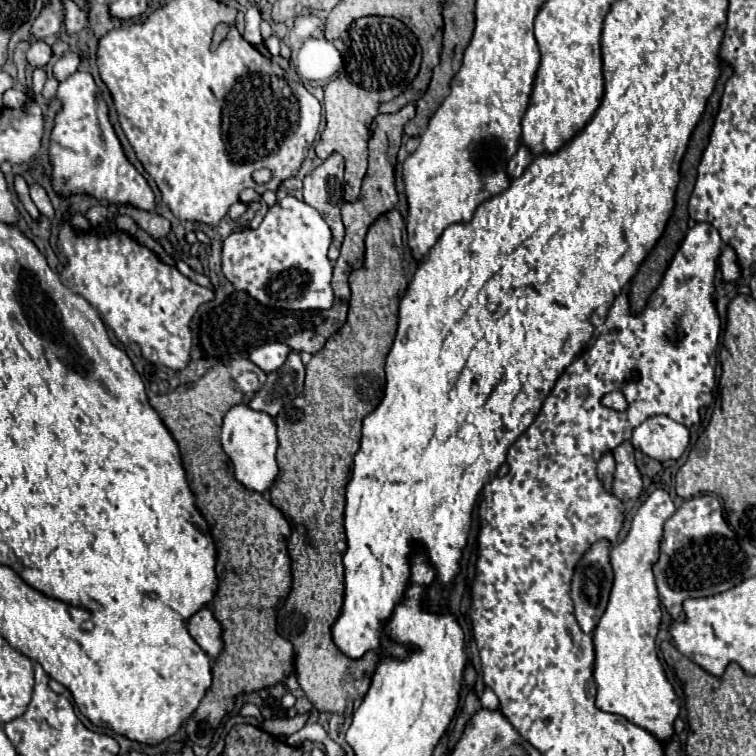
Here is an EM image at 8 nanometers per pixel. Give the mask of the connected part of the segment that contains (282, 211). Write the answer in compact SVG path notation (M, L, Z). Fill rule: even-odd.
M286 196L276 202L262 224L256 230L232 232L222 246L222 272L236 286L236 290L248 292L264 306L286 308L286 310L324 310L332 306L334 292L330 286L332 280L332 262L328 260L328 248L332 242L332 232L316 208L308 206L294 196Z

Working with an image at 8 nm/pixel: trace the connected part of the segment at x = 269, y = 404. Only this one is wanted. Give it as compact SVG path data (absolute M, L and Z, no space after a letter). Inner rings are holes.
M292 352L288 360L274 372L268 374L266 384L254 394L248 402L252 410L268 412L268 416L276 418L282 410L282 400L296 398L304 388L304 364L300 362L298 352Z

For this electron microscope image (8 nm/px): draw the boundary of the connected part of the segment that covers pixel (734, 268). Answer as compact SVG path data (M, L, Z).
M724 248L720 254L720 270L726 282L734 282L740 276L740 266L736 262L736 254L732 248Z

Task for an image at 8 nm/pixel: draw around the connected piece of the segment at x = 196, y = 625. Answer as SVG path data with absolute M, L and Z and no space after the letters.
M202 608L200 612L196 612L190 620L188 620L188 630L190 636L196 640L196 644L212 658L216 660L216 656L220 656L224 642L222 642L222 628L218 624L218 620L214 618L210 608Z

